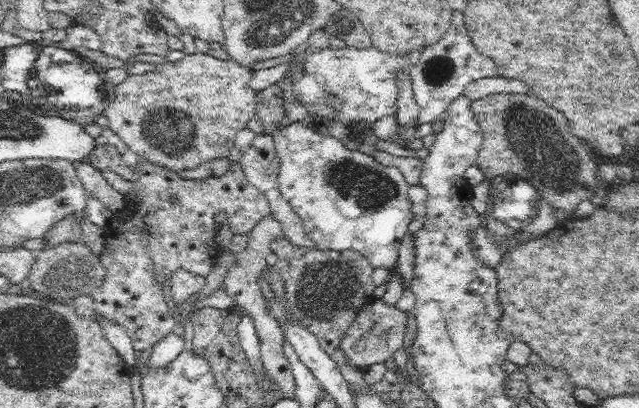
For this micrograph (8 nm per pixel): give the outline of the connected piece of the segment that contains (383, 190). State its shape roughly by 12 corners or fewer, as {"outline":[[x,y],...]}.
{"outline":[[301,124],[278,182],[317,249],[393,269],[412,220],[401,170]]}

